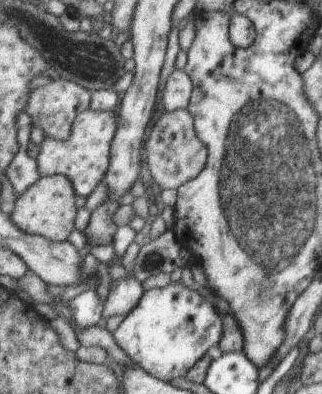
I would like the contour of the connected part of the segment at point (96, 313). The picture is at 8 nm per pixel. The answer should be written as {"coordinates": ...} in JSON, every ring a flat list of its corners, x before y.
{"coordinates":[[87,291,71,299,68,307,72,312,73,328,75,328,77,332,81,332,81,330,85,330,85,328,91,328,91,326,102,324,102,311,107,299,108,297,106,297,105,302,103,303,96,291]]}

